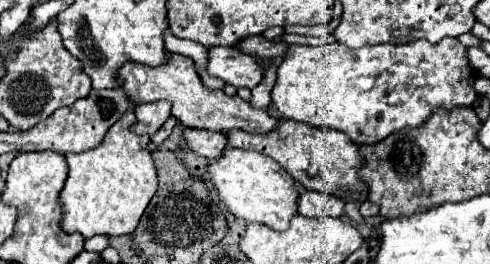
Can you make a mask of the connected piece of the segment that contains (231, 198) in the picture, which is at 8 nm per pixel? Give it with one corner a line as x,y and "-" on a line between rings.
227,148
219,160
211,162
209,174
219,198
237,218
267,224
269,228
281,232
289,228
289,220
297,214
297,194
301,194
299,184
283,166
259,152

